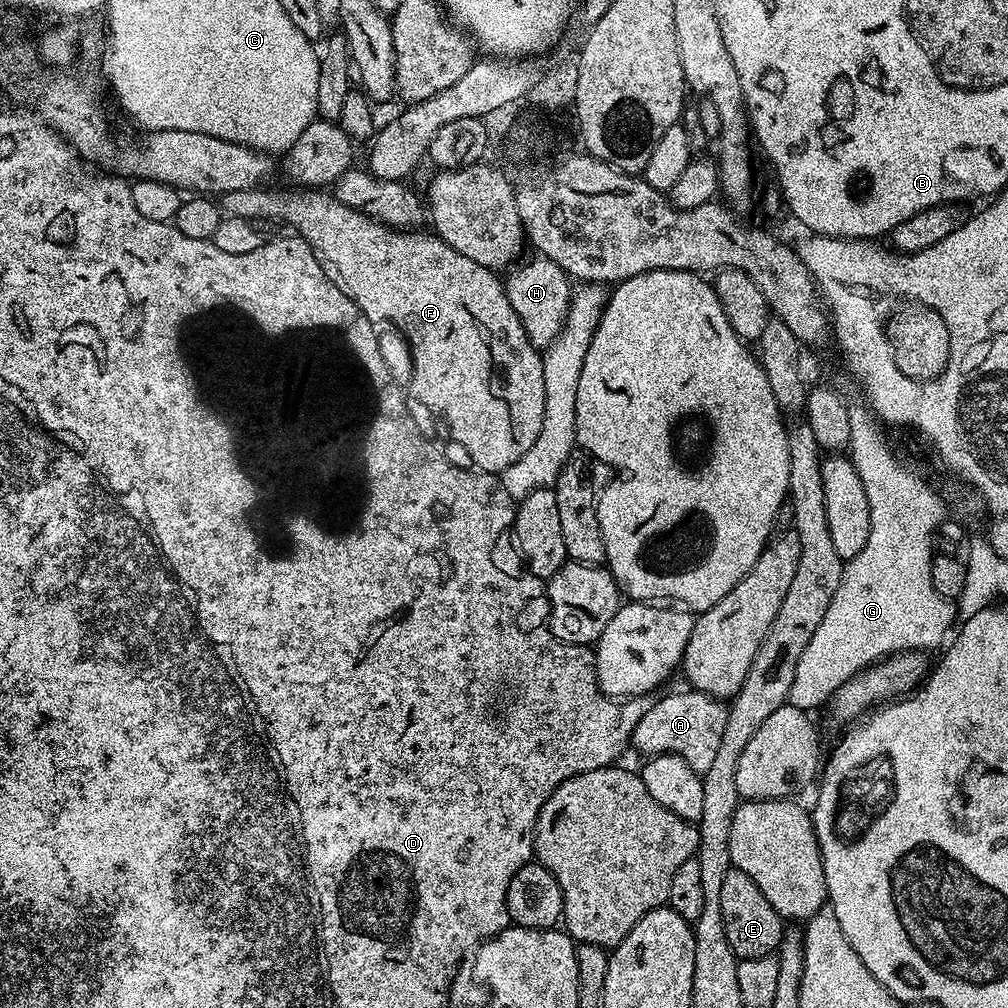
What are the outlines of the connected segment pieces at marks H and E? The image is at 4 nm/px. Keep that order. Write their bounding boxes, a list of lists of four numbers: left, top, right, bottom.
[[504,258,574,350],[721,867,786,961]]

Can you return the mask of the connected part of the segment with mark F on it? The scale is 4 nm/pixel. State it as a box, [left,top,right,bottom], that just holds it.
[218,186,525,474]

